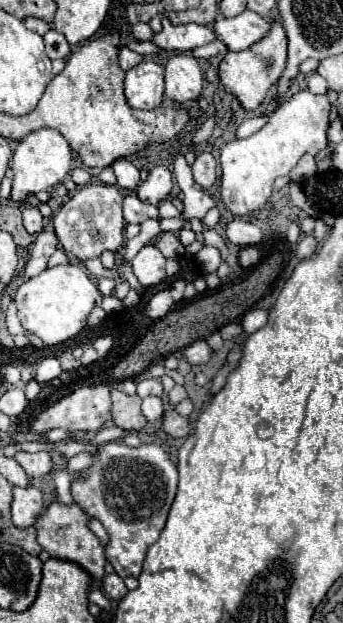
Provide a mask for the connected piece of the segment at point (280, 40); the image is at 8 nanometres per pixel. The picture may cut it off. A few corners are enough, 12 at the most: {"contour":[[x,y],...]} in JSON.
{"contour":[[279,20],[219,64],[223,88],[247,112],[265,102],[287,62]]}

